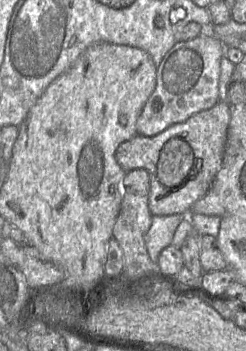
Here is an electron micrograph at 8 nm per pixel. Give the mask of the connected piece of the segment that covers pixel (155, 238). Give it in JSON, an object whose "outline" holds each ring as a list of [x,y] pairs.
{"outline":[[[189,213],[173,214],[167,216],[152,215],[152,222],[144,241],[148,255],[155,266],[161,251],[171,245],[174,233]]]}

